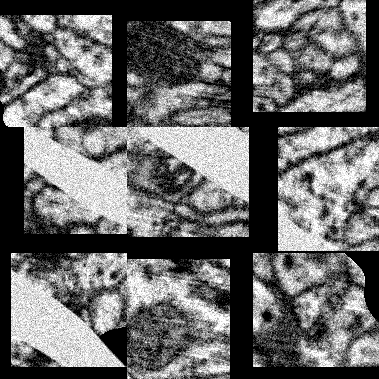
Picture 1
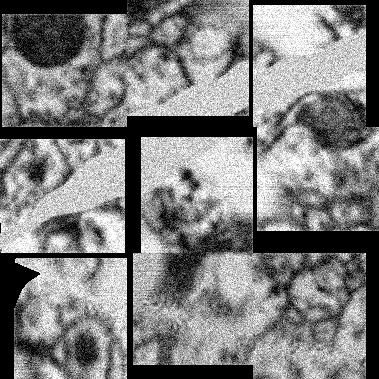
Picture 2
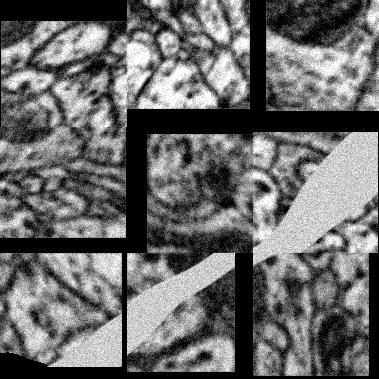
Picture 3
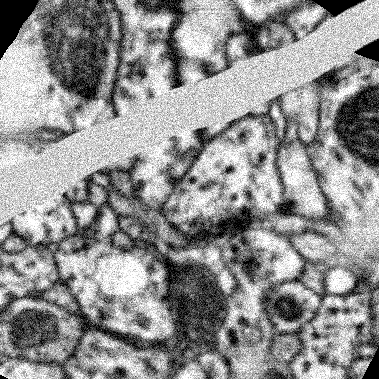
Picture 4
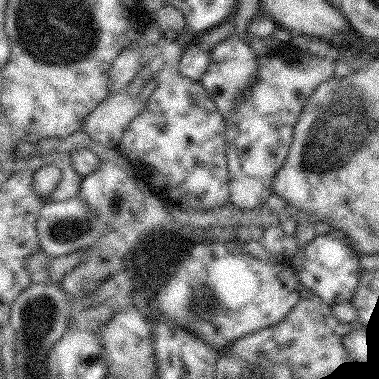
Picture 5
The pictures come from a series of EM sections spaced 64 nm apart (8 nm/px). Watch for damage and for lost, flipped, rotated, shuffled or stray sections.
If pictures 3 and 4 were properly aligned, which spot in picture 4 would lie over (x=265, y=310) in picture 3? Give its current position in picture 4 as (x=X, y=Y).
(x=212, y=342)

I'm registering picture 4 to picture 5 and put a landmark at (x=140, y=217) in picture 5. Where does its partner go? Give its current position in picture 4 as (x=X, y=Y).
(x=225, y=261)

